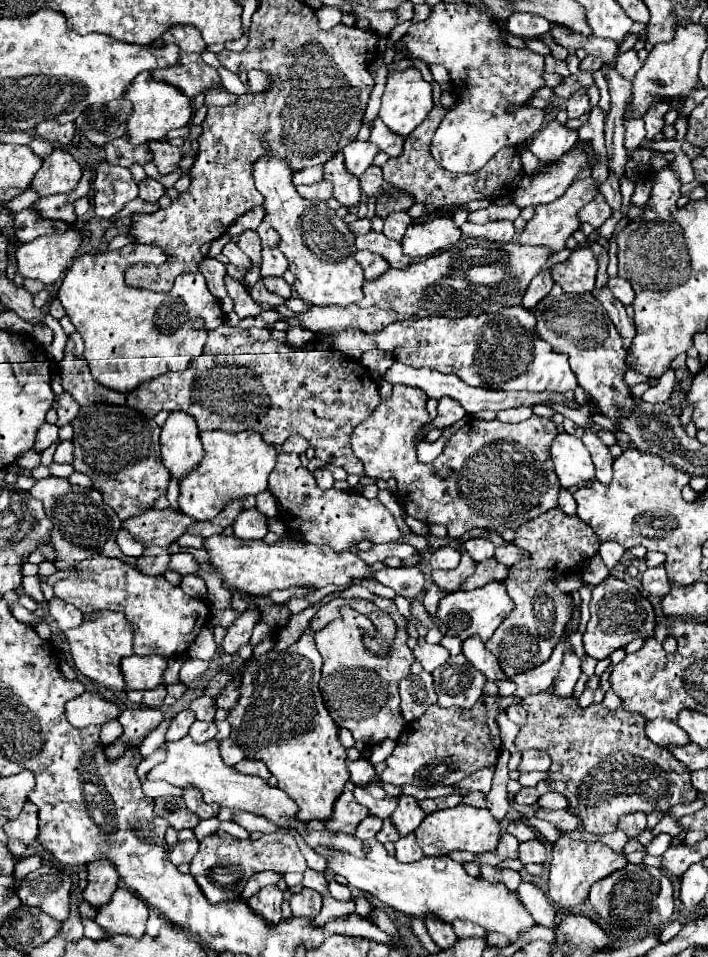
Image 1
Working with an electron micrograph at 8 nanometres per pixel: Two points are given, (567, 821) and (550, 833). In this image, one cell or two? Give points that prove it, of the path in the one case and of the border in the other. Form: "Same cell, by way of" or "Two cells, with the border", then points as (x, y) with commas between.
Two cells, with the border (541, 819), (550, 822), (563, 836)

